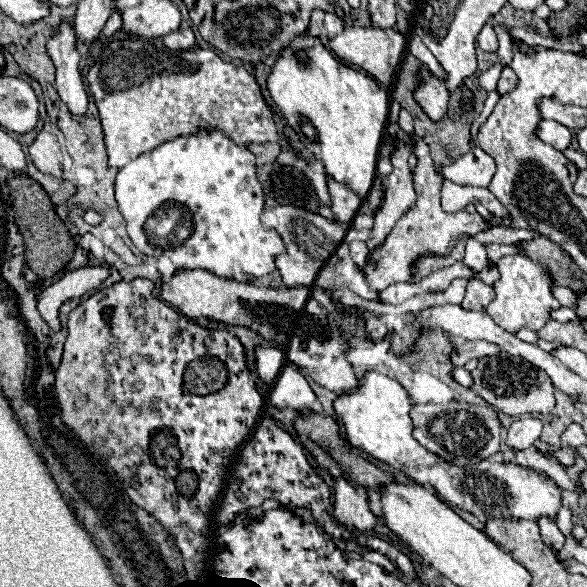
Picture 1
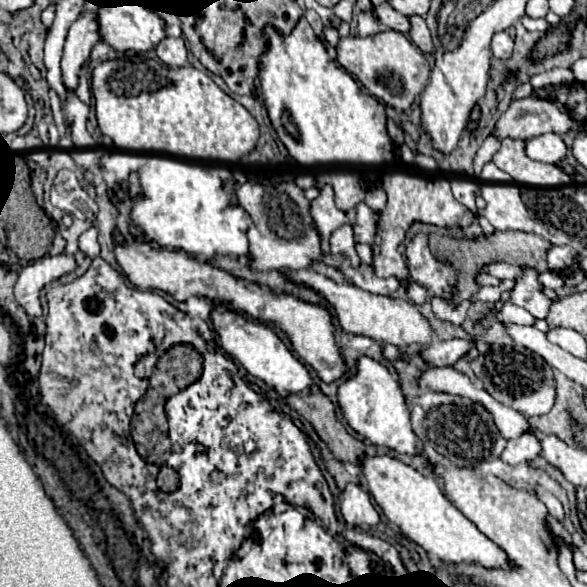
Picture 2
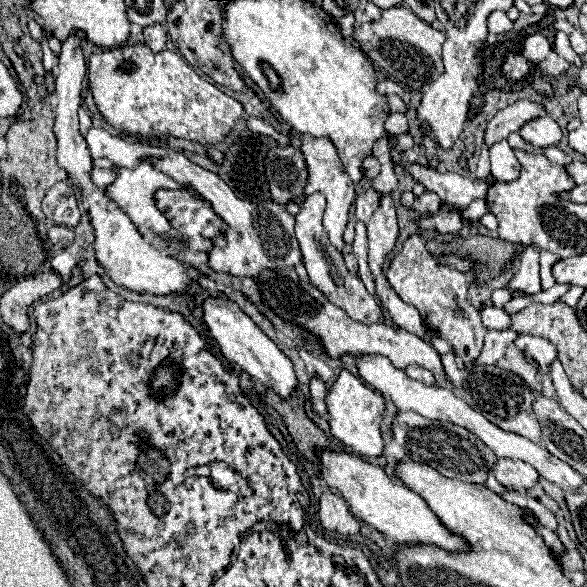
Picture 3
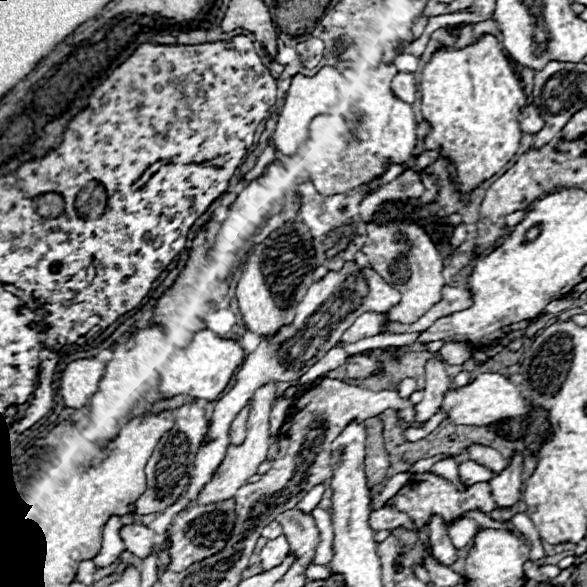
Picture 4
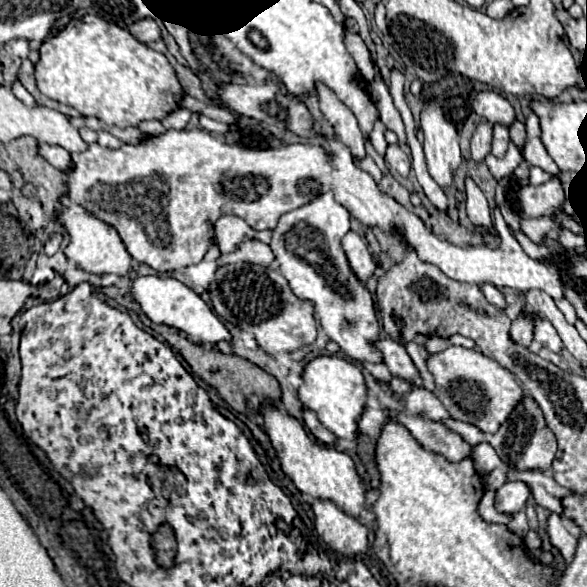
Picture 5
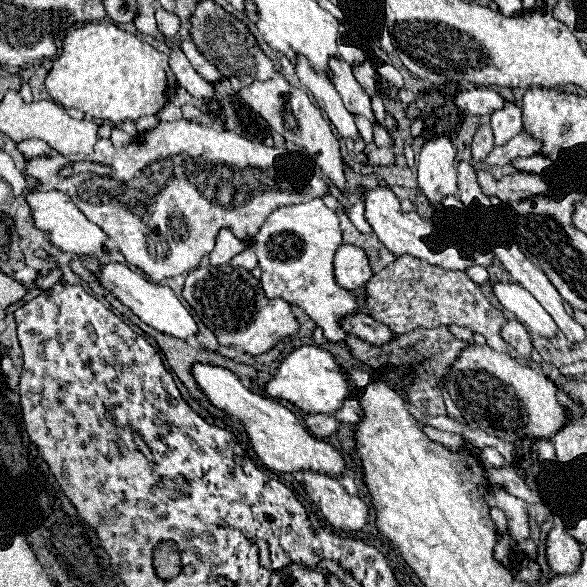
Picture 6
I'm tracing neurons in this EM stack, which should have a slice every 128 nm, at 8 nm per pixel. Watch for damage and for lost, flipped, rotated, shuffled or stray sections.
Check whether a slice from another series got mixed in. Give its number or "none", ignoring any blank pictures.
none

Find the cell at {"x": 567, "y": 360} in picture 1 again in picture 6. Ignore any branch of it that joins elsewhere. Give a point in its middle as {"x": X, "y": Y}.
{"x": 527, "y": 309}

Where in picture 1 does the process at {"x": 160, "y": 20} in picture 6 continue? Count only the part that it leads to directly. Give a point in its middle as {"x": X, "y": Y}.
{"x": 182, "y": 40}

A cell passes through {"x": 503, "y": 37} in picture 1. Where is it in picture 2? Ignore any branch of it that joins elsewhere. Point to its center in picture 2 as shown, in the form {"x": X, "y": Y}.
{"x": 560, "y": 77}

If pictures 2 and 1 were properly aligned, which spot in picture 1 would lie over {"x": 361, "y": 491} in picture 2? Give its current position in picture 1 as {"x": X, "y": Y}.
{"x": 349, "y": 498}

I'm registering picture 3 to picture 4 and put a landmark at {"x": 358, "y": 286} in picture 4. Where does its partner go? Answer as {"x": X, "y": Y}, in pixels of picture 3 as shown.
{"x": 303, "y": 226}

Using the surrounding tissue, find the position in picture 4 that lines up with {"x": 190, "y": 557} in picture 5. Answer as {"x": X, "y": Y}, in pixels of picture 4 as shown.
{"x": 19, "y": 233}

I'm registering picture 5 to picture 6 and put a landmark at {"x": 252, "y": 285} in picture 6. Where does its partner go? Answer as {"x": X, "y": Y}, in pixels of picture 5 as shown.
{"x": 262, "y": 280}

